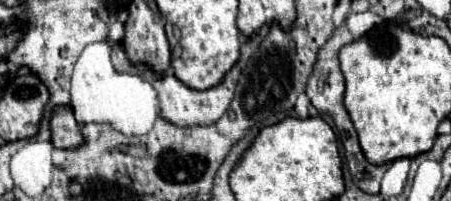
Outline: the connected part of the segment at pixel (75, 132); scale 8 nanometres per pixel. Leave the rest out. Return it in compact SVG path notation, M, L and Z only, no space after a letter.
M55 109L51 117L51 131L53 131L51 143L59 149L77 149L85 145L81 125L75 121L71 109Z

